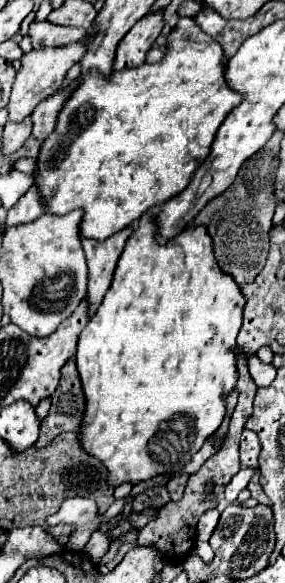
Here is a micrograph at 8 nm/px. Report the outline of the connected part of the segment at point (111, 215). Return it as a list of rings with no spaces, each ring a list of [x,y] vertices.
[[[179,18],[179,24],[167,36],[167,50],[165,50],[165,56],[163,56],[161,62],[157,62],[157,64],[141,64],[137,68],[127,68],[127,70],[121,70],[121,72],[113,72],[111,78],[103,78],[101,74],[97,74],[93,70],[83,78],[79,88],[73,92],[73,98],[69,98],[69,102],[61,110],[61,116],[57,120],[55,132],[49,136],[49,140],[45,140],[45,144],[41,144],[41,152],[37,156],[35,182],[41,188],[41,194],[43,194],[43,200],[45,200],[47,208],[49,208],[49,212],[51,214],[67,214],[73,208],[83,208],[85,214],[83,214],[83,222],[81,222],[81,236],[95,238],[95,240],[105,240],[105,238],[113,236],[115,232],[119,232],[125,226],[129,226],[133,220],[141,218],[147,210],[155,208],[157,204],[161,204],[165,200],[169,200],[171,196],[175,196],[175,192],[185,190],[185,186],[189,184],[189,180],[195,174],[195,170],[209,156],[211,144],[215,140],[215,134],[217,134],[219,126],[223,124],[227,114],[239,104],[241,104],[241,94],[235,92],[225,80],[225,64],[223,64],[223,48],[221,48],[221,44],[211,40],[211,38],[207,38],[205,34],[201,34],[195,24],[185,26],[185,18]]]

